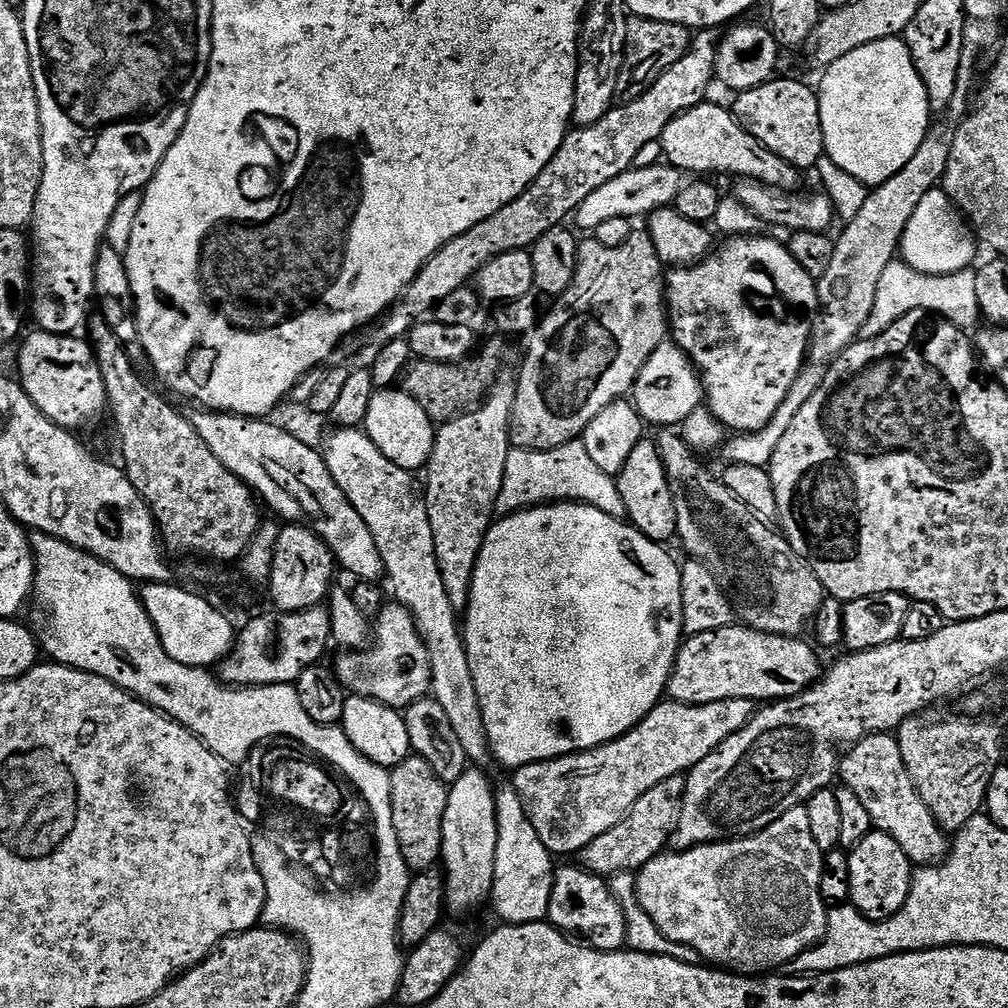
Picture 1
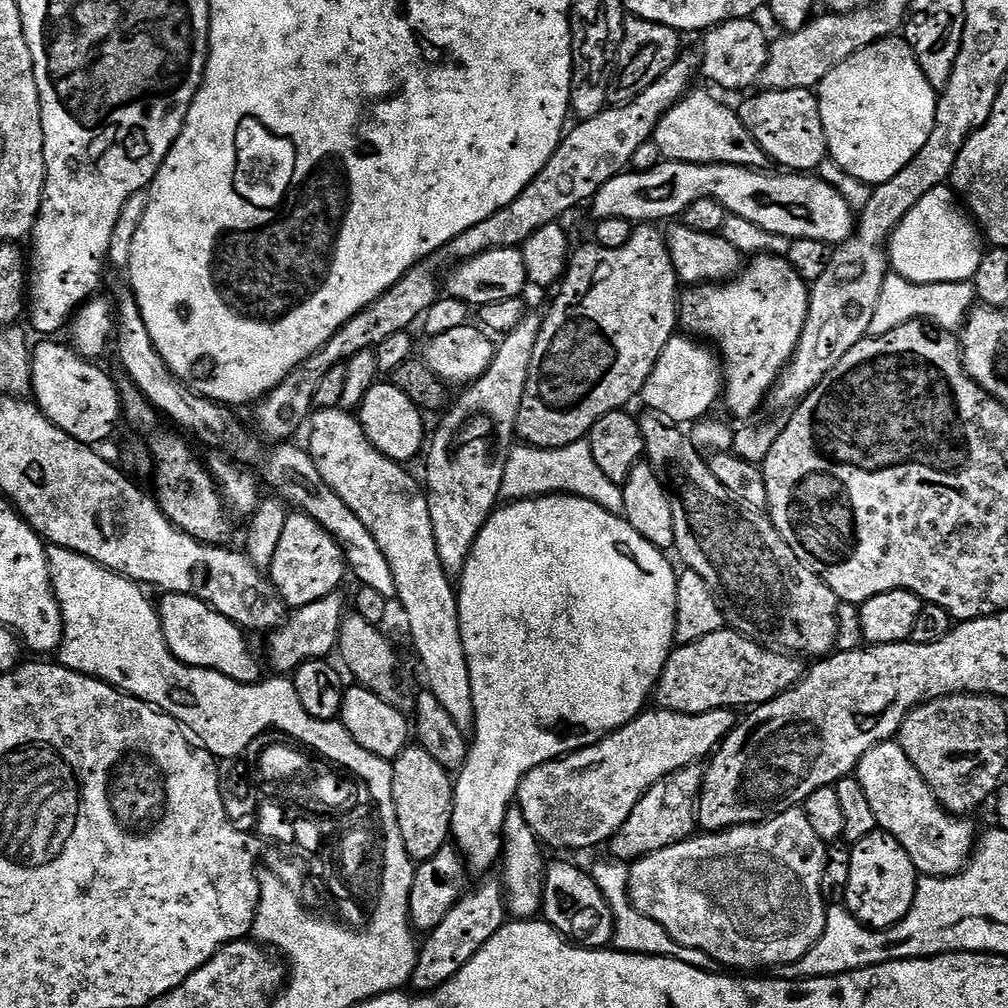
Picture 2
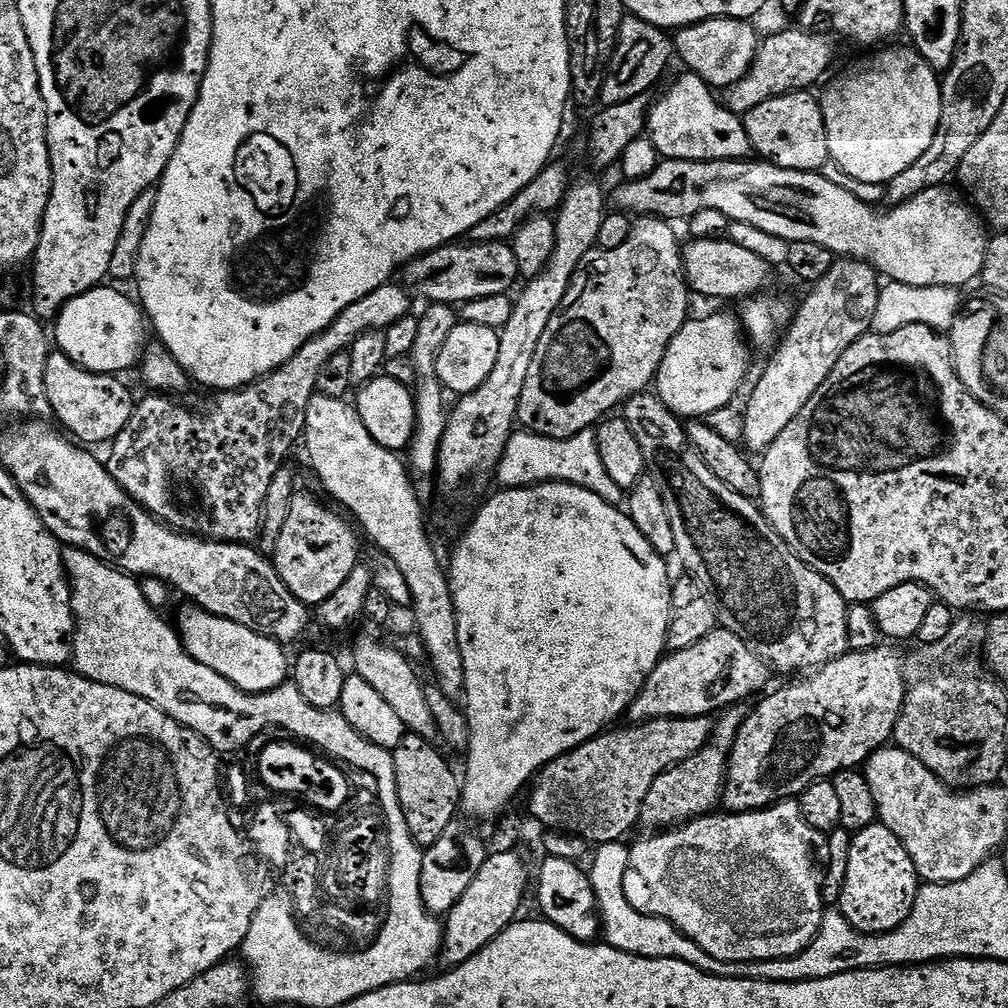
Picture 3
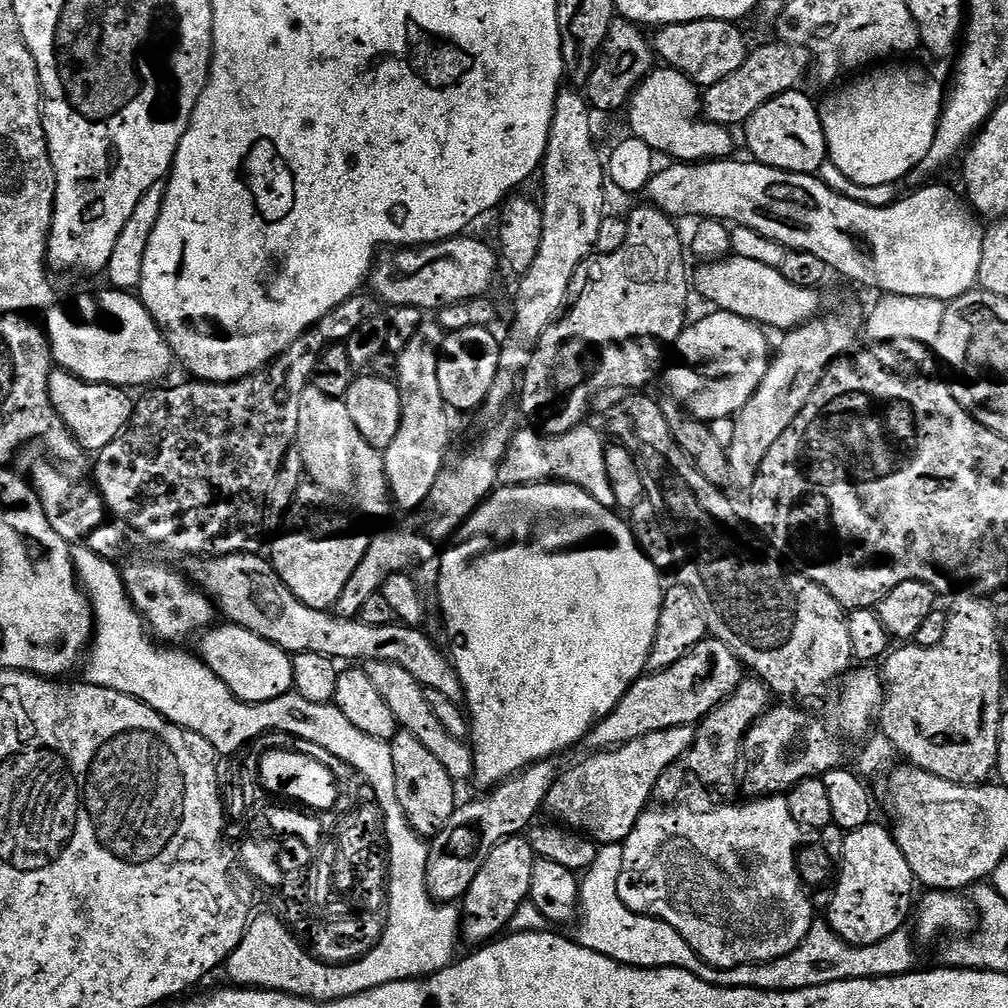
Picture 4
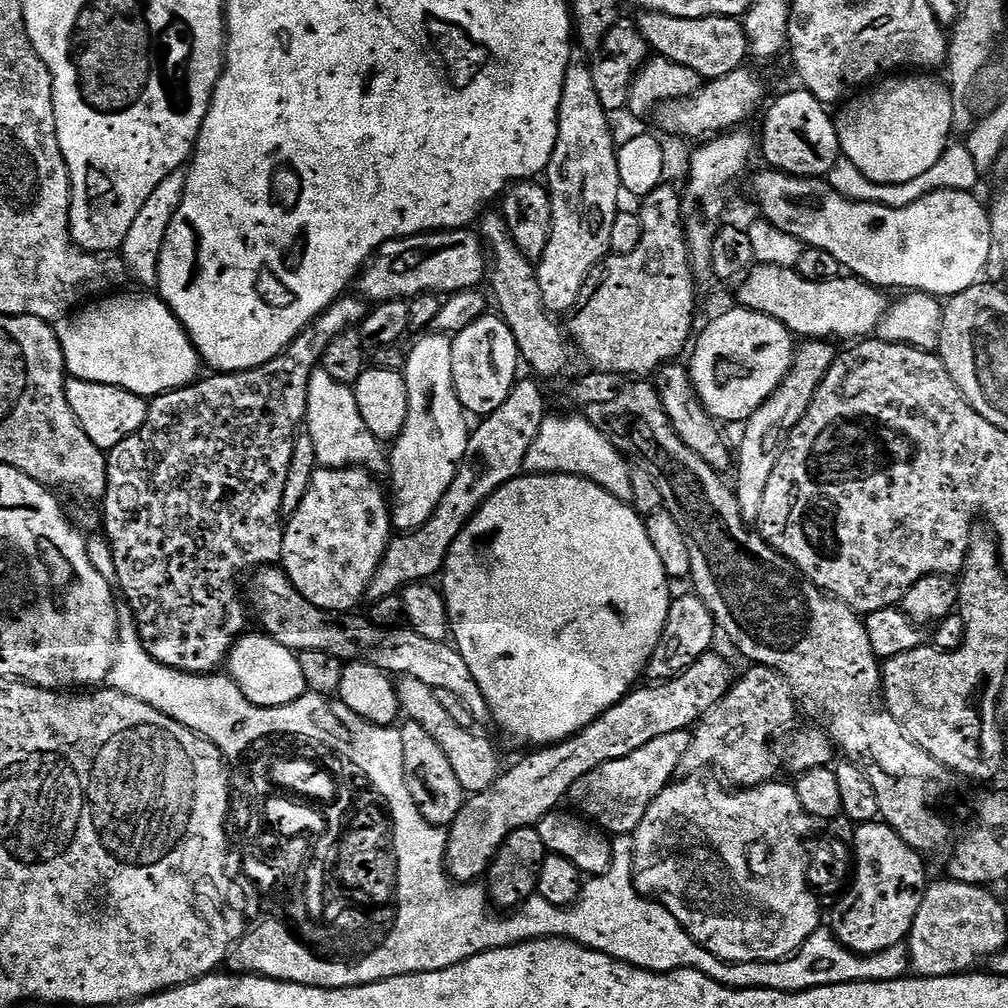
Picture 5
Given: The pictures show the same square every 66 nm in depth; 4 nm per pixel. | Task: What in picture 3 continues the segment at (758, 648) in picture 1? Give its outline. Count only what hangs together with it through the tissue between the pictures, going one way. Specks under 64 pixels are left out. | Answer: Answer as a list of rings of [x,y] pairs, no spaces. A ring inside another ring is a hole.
[[[717,630],[702,642],[686,650],[665,655],[650,674],[626,716],[633,725],[649,720],[677,720],[678,718],[711,717],[725,710],[743,705],[755,692],[763,693],[768,684],[770,669],[733,632]]]

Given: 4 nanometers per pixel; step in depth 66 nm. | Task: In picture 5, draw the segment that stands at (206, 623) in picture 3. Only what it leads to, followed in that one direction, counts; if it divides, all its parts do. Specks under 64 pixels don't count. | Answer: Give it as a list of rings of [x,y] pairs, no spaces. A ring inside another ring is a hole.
[[[245,634],[241,636],[233,643],[232,651],[228,654],[226,672],[236,683],[238,690],[242,690],[245,698],[259,708],[286,706],[305,696],[308,687],[306,678],[302,675],[299,655],[279,644],[271,636],[259,635]]]

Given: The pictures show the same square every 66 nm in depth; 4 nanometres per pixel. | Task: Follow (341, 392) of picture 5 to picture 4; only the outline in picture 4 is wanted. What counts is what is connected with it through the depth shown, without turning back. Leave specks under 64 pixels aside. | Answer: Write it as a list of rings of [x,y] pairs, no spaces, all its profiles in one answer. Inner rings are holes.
[[[309,386],[300,415],[298,450],[303,454],[309,481],[325,484],[332,492],[349,492],[361,510],[372,516],[388,516],[394,511],[381,449],[375,448],[362,436],[362,430],[355,425],[351,410],[343,399],[328,397],[317,387]]]

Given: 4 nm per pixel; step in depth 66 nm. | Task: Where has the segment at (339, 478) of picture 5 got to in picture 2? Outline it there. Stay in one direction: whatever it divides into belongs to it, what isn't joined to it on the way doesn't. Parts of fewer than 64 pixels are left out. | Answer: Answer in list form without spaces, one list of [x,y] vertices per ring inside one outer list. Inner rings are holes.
[[[293,511],[289,514],[270,569],[272,585],[284,599],[285,605],[295,610],[310,602],[318,602],[318,598],[326,598],[326,594],[337,591],[344,576],[344,549],[337,540],[306,513]]]

